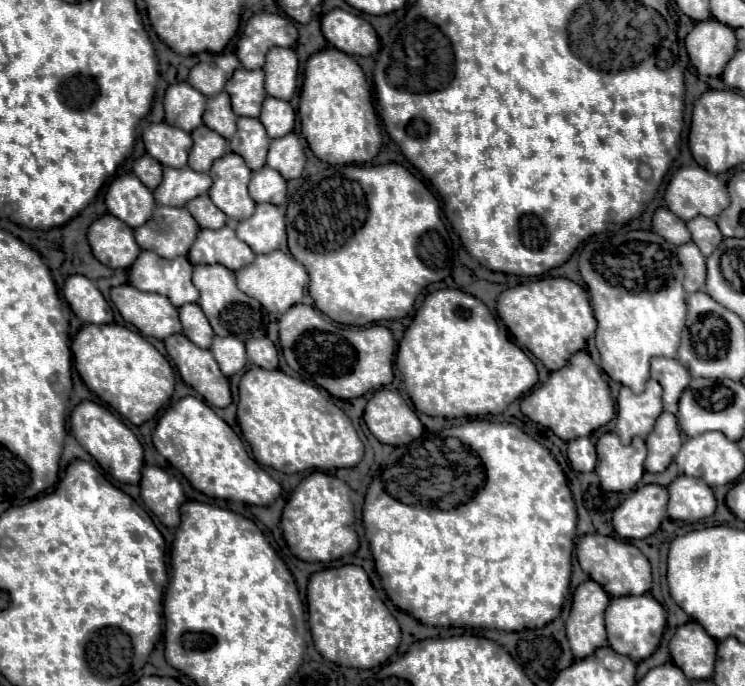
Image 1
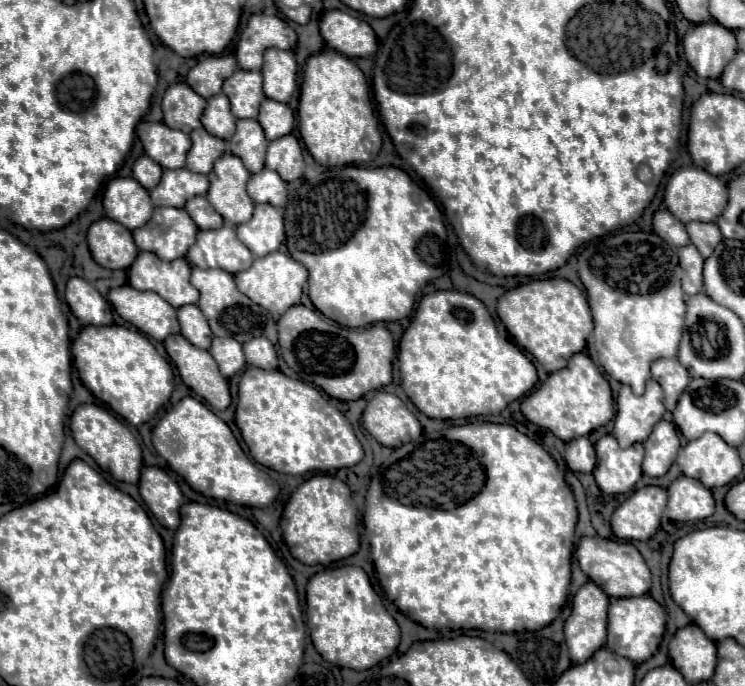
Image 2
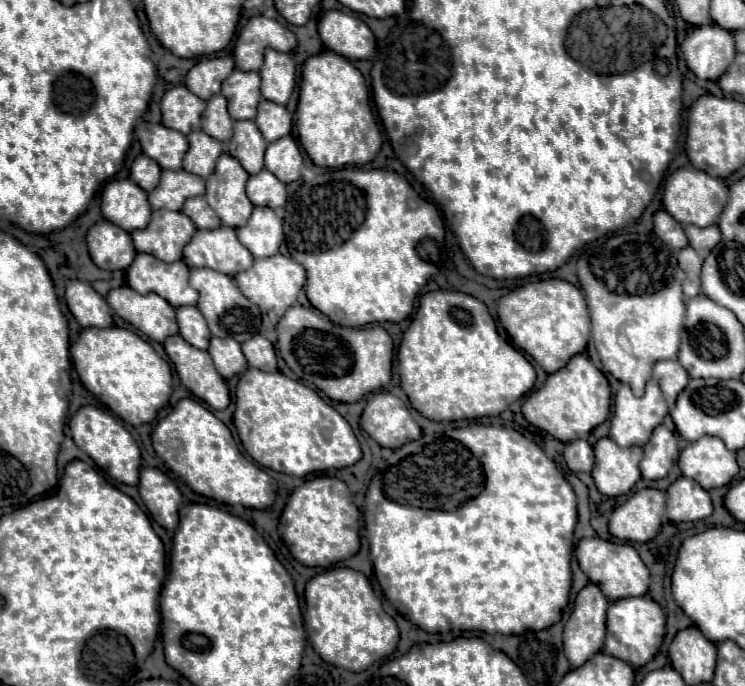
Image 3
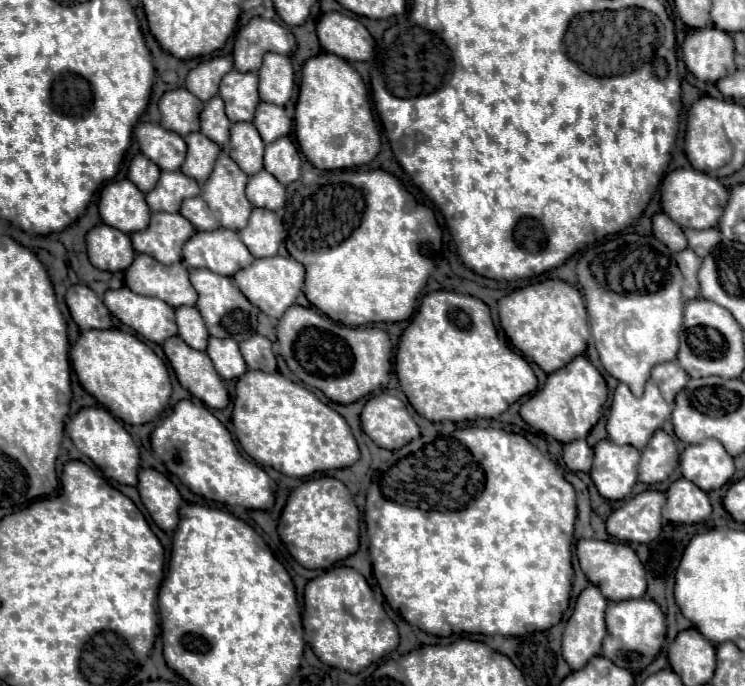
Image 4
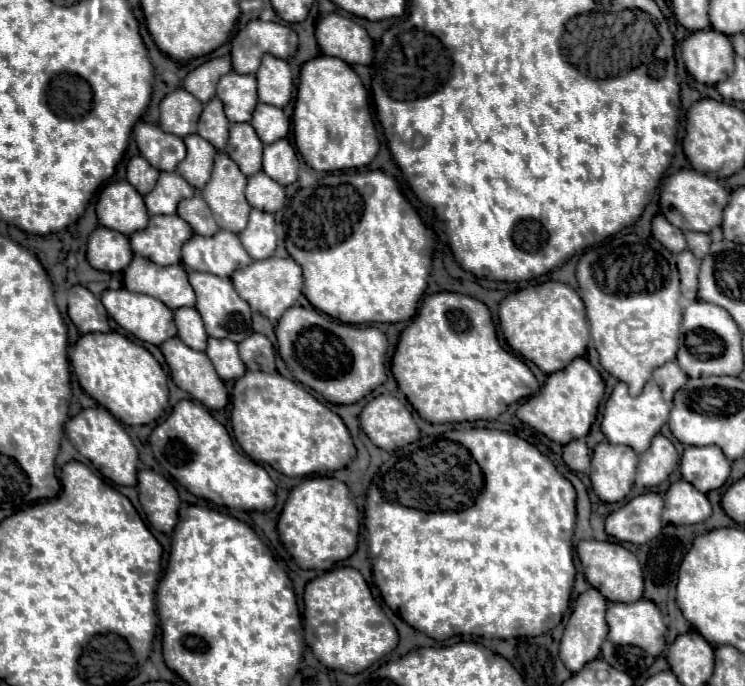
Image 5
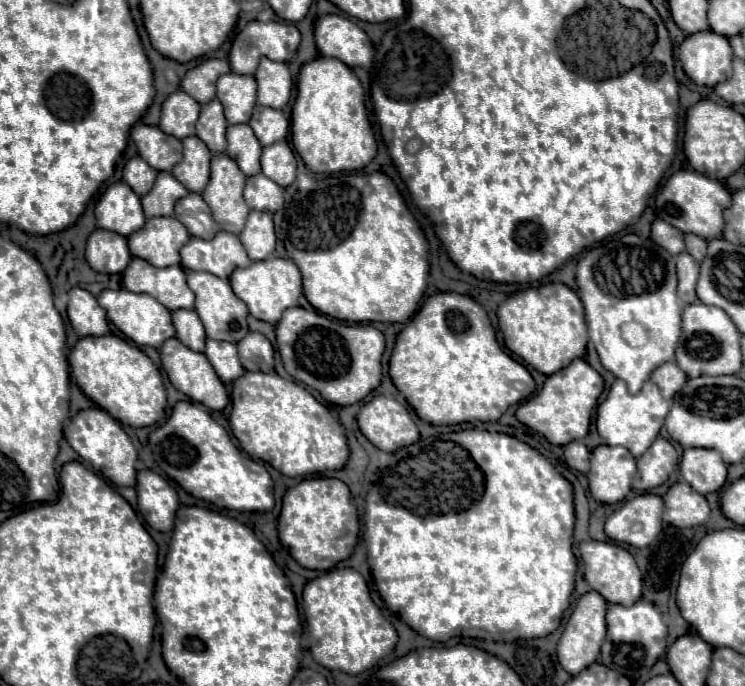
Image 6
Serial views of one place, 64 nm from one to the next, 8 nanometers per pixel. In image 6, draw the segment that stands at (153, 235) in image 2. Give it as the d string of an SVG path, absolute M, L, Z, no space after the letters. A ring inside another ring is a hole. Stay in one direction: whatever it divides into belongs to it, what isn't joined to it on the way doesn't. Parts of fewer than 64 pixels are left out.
M150 218L144 228L128 236L132 256L148 260L156 268L180 264L180 248L188 242L190 234L176 218Z

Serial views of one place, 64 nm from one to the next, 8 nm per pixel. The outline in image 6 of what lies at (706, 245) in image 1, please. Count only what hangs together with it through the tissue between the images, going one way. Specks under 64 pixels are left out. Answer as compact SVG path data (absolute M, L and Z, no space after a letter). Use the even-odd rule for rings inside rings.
M686 234L686 236L684 236L684 244L686 244L686 252L688 252L696 262L702 262L702 260L704 260L704 256L706 256L706 240L702 240L700 236Z

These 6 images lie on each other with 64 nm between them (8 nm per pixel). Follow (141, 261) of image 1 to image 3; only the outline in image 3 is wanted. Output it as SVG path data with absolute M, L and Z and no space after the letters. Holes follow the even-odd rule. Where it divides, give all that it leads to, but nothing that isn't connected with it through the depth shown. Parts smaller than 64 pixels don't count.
M136 254L136 260L126 270L126 282L138 294L154 292L154 294L162 296L174 308L186 306L186 304L194 306L198 300L198 292L188 284L188 266L182 260L172 262L172 264L164 264L162 260L156 260L152 254Z

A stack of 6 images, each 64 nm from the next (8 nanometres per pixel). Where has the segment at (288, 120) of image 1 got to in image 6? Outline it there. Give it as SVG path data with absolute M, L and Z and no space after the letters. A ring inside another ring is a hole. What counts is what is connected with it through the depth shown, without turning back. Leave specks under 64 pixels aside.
M260 106L254 108L248 124L254 130L254 134L256 134L256 138L260 140L262 146L284 140L286 134L288 134L288 126L290 126L280 110L260 108Z

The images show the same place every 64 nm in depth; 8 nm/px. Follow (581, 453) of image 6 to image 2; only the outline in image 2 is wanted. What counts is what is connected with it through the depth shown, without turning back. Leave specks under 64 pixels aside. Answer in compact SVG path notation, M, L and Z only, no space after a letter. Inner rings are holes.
M576 438L566 444L566 464L574 472L592 472L596 464L596 454L594 446L590 444L588 438Z

